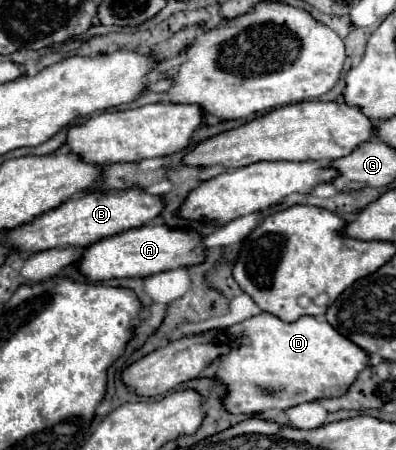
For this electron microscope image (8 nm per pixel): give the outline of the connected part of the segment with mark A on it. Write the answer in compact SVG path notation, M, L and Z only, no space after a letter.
M145 225L99 239L93 245L85 247L77 259L77 269L89 281L107 281L123 277L149 277L153 273L197 265L203 259L205 249L201 247L201 235L169 229L165 225Z

